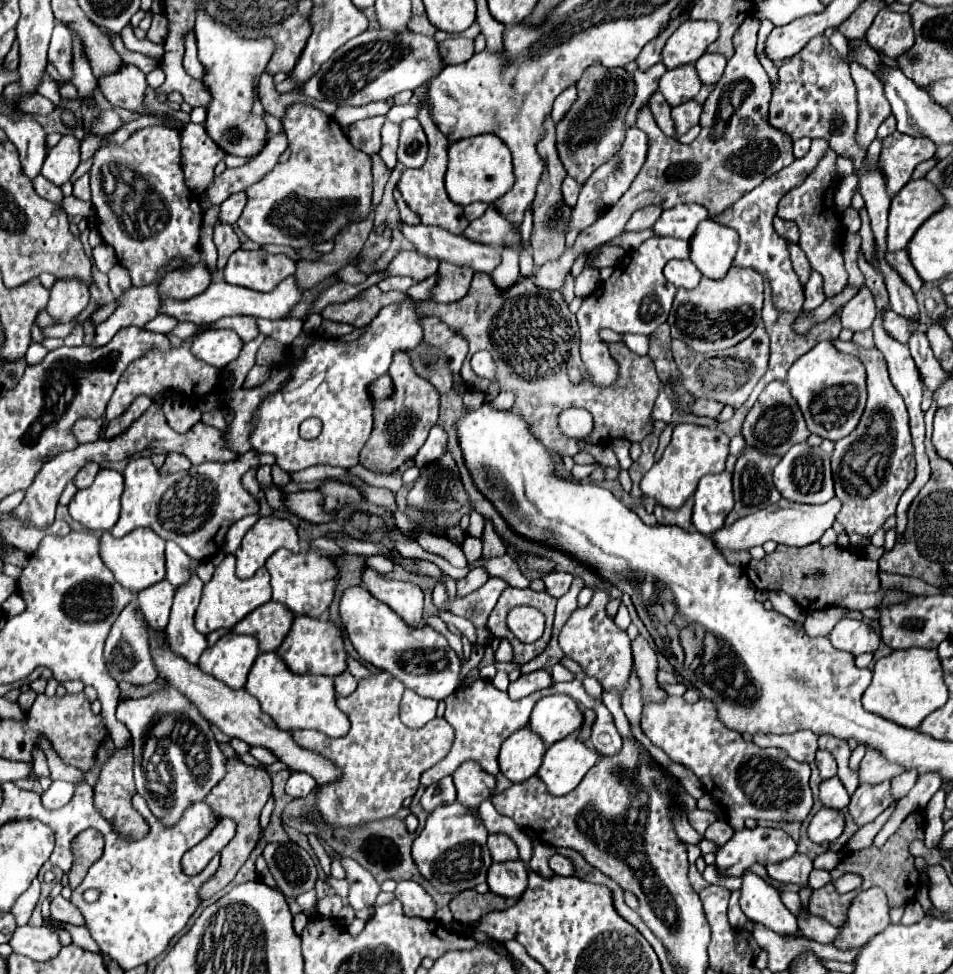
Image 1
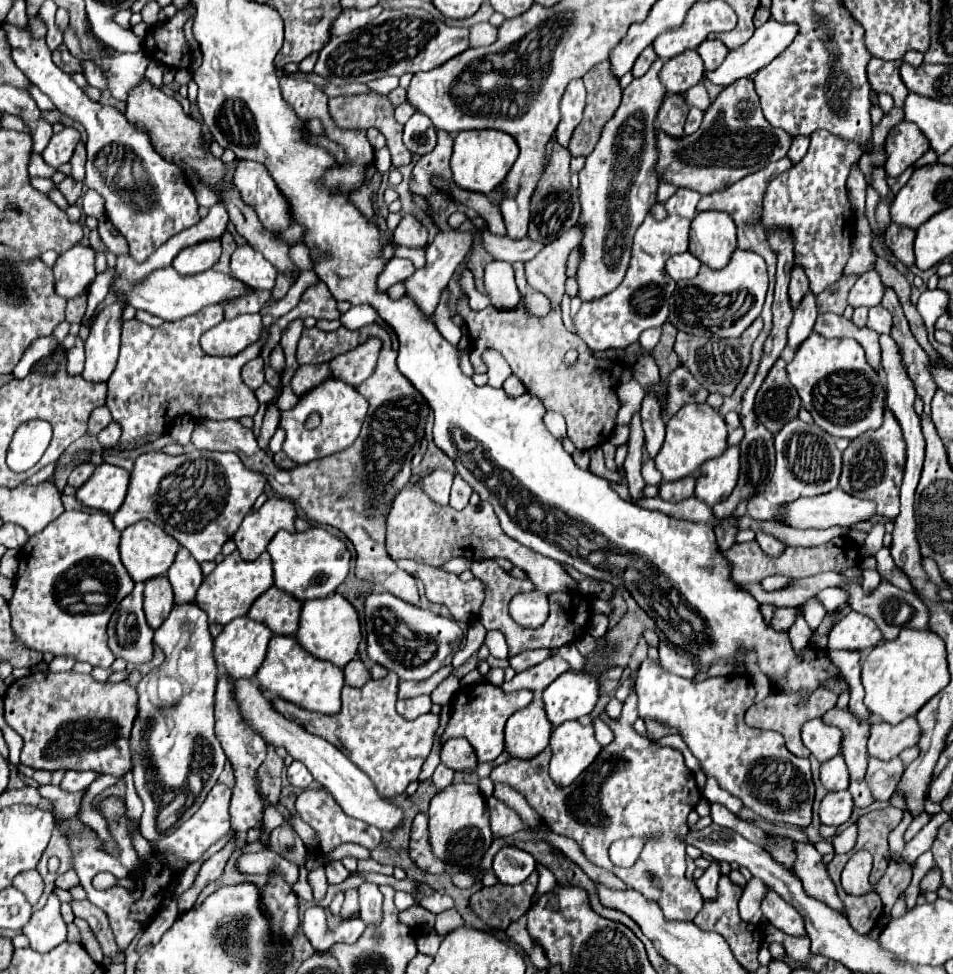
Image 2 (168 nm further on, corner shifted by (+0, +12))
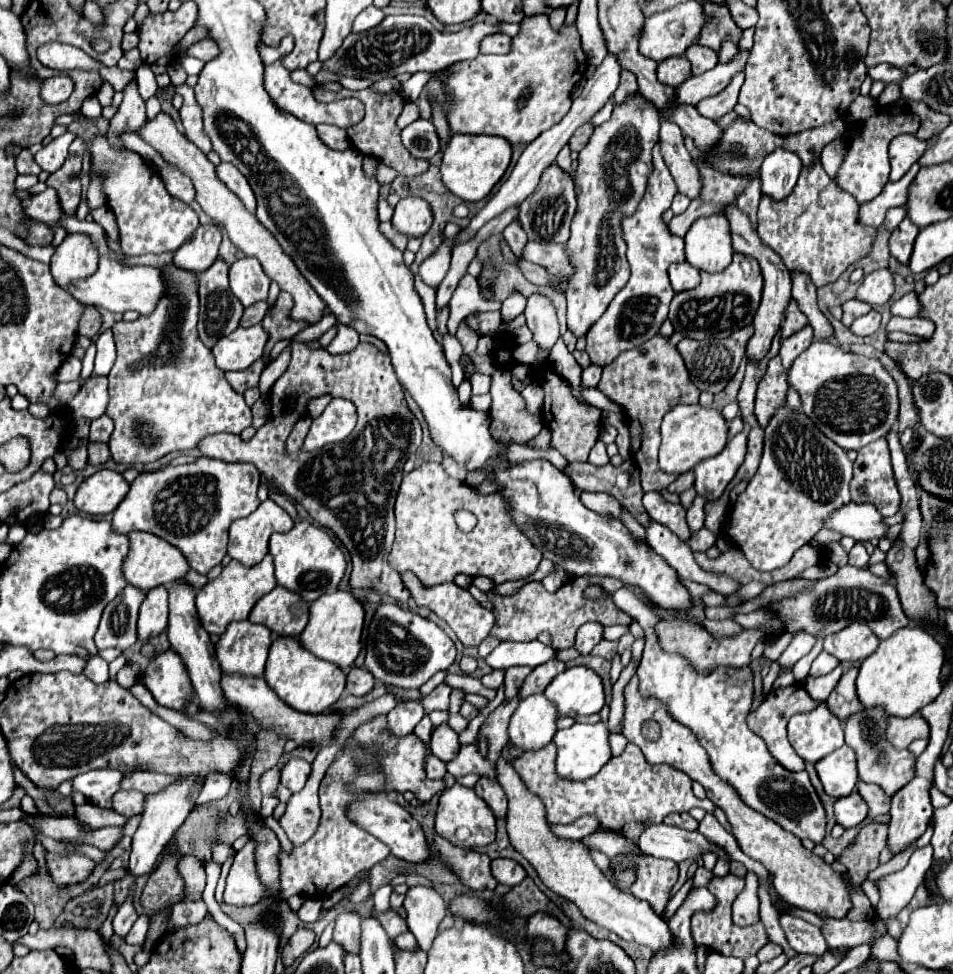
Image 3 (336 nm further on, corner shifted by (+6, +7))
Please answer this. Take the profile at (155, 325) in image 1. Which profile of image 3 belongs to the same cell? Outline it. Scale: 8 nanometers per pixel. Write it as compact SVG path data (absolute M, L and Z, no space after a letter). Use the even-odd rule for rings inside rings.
M111 329L103 331L95 343L97 343L97 357L95 357L95 369L91 375L107 375L116 359L116 348Z

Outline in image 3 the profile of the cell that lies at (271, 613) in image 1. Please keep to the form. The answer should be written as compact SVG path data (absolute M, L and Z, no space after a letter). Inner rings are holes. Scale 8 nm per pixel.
M275 587L257 601L249 613L249 621L269 627L275 635L299 637L309 621L309 605L295 593Z

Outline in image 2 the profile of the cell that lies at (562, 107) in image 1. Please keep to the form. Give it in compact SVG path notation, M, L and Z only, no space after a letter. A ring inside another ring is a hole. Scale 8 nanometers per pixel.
M573 80L569 86L567 86L567 92L563 96L563 102L561 102L561 122L557 126L557 142L567 148L569 146L569 140L571 140L571 134L573 130L577 128L577 124L581 122L583 118L583 108L585 108L585 86L581 80Z

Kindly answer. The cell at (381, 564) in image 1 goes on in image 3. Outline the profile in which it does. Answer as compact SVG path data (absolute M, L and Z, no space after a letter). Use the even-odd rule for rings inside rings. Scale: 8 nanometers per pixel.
M411 571L403 573L401 577L403 577L403 583L405 583L405 587L409 589L411 597L415 599L415 603L421 605L421 607L429 607L433 613L437 613L437 615L455 631L457 639L459 639L465 647L477 647L477 645L489 635L495 617L493 617L493 613L491 613L489 609L481 607L481 603L479 603L477 599L473 599L473 595L471 595L467 589L455 585L453 581L451 581L451 583L441 583L441 585L433 585L433 587L425 587L425 585L415 577L415 573L411 573Z

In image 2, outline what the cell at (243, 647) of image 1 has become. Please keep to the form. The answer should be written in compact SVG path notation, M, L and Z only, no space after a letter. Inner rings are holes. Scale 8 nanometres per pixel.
M247 616L243 618L235 618L233 622L229 622L223 632L215 638L215 648L213 648L213 656L215 656L215 662L221 670L225 670L231 678L239 680L239 678L255 678L259 666L263 664L265 656L267 656L267 644L271 640L273 632L261 624L261 622L255 622Z

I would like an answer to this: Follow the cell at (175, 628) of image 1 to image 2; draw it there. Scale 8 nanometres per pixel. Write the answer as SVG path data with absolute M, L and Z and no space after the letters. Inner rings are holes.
M183 604L175 606L169 618L161 624L161 628L155 630L155 642L165 652L165 662L143 676L143 680L137 686L139 692L139 714L133 724L131 734L131 750L133 750L133 782L139 798L143 800L145 812L141 816L141 836L149 842L157 842L177 830L189 816L197 812L197 808L207 798L209 790L217 784L219 774L225 766L225 754L221 750L219 740L213 732L213 696L215 696L215 684L217 684L217 666L213 660L213 638L209 634L207 616L205 612L195 604ZM167 792L183 792L183 808L181 808L181 822L177 822L171 830L159 832L157 828L157 816L159 816L159 798Z

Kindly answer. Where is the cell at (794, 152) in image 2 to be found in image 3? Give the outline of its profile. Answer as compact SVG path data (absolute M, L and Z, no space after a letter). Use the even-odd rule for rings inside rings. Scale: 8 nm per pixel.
M775 149L761 165L761 193L773 199L783 199L795 187L799 177L801 159L793 151Z

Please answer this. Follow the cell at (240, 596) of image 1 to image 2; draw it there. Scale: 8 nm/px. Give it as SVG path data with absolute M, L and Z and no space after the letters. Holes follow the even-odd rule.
M235 550L231 556L227 556L217 568L203 580L201 588L197 590L197 606L207 612L209 622L217 624L229 624L237 616L245 616L251 608L251 604L273 586L273 566L271 556L263 552L257 560L245 562L239 552Z

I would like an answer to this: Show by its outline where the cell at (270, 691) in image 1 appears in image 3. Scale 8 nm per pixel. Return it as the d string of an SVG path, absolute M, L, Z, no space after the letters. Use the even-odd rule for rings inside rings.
M277 637L269 649L269 659L265 665L265 681L267 685L295 711L303 713L323 713L343 693L345 687L345 673L323 659L317 659L313 653L301 647L297 637Z

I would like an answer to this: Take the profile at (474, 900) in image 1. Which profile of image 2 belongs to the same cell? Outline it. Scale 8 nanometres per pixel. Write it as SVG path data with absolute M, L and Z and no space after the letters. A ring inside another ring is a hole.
M535 870L523 884L505 886L499 882L491 888L483 888L471 896L471 908L491 928L507 930L511 922L529 910L531 898L537 890L537 880L539 872Z

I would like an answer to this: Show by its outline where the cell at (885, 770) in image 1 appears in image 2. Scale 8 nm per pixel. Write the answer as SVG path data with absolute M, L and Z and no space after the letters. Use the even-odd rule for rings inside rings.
M909 716L901 720L899 724L887 724L887 722L875 722L871 726L869 736L869 754L879 760L891 760L893 756L901 754L905 748L911 748L919 742L921 728L915 720L915 716Z

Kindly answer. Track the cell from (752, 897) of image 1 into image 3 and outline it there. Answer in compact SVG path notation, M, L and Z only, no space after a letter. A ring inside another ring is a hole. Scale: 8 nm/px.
M787 913L779 915L779 925L785 931L787 943L797 953L815 955L815 953L825 953L827 951L827 943L823 941L823 935L819 933L819 927L815 927L815 925L803 921L799 917L787 915Z

